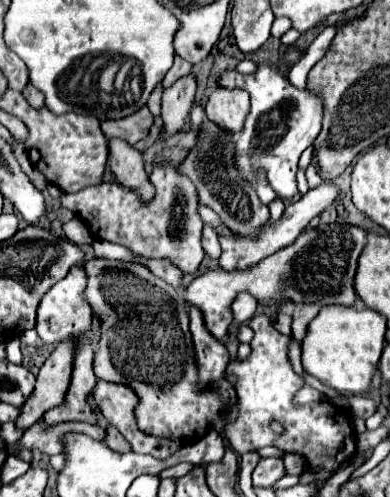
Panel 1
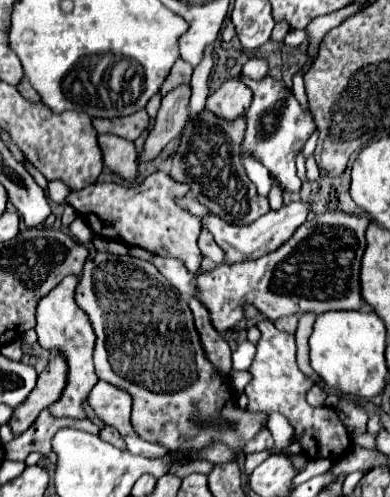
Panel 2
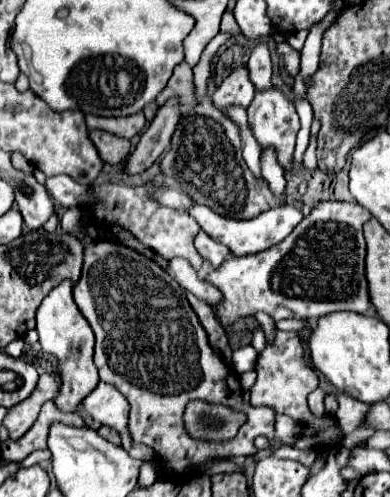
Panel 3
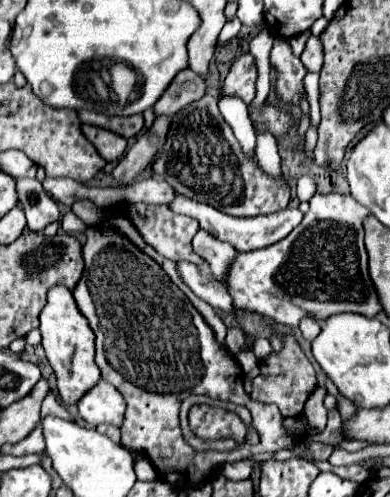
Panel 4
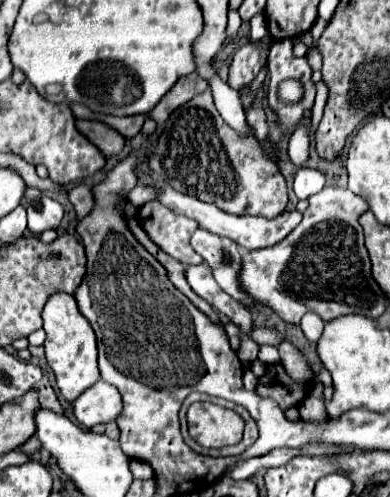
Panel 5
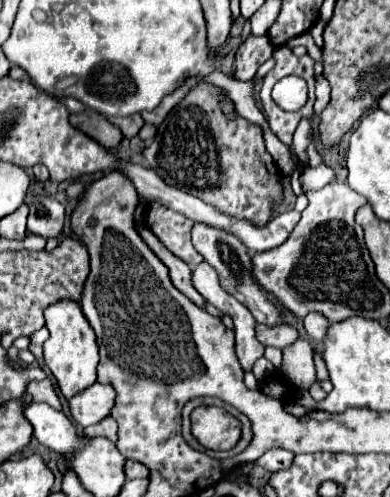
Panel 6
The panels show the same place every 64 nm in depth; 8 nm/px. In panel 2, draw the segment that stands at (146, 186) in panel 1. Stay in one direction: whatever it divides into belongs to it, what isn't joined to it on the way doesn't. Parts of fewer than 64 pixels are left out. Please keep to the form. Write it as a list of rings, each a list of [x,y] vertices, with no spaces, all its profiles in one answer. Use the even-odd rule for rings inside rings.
[[[100,134],[100,148],[104,152],[104,164],[126,182],[138,178],[138,152],[132,142],[116,138],[112,134]]]

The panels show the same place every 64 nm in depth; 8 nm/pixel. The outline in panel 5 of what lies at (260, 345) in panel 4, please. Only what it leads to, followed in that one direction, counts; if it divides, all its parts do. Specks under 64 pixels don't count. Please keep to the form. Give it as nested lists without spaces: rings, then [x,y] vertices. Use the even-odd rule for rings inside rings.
[[[261,345],[258,352],[258,359],[266,364],[280,362],[280,355],[277,347]]]

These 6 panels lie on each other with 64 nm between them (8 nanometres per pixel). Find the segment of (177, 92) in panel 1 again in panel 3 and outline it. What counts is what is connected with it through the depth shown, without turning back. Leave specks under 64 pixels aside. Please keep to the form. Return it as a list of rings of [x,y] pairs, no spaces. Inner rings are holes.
[[[170,98],[164,106],[160,106],[150,128],[142,134],[136,150],[130,154],[126,162],[124,166],[126,174],[140,174],[158,160],[158,156],[170,146],[170,140],[178,128],[180,116],[182,116],[180,102],[176,98]]]

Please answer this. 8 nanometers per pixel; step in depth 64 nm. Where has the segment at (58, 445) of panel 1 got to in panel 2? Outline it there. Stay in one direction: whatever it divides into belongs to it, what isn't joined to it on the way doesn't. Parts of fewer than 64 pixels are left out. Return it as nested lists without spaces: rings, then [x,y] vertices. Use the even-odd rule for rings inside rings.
[[[44,410],[36,422],[18,438],[4,444],[4,452],[8,460],[26,460],[30,452],[50,454],[52,452],[52,438],[62,428],[76,428],[90,434],[100,434],[100,428],[90,420],[72,420],[72,418],[54,418],[48,410]]]

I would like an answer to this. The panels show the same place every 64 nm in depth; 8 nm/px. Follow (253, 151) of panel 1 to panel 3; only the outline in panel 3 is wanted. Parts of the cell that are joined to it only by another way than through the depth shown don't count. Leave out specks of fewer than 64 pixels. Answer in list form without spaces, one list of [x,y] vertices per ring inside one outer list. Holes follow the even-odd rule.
[[[276,86],[268,88],[268,90],[256,90],[256,96],[248,108],[248,126],[252,130],[252,136],[256,138],[260,150],[268,150],[272,148],[276,152],[276,160],[278,164],[284,168],[286,174],[292,172],[292,154],[294,154],[294,146],[296,146],[296,134],[300,130],[300,118],[298,112],[294,108],[294,102],[282,94]]]

